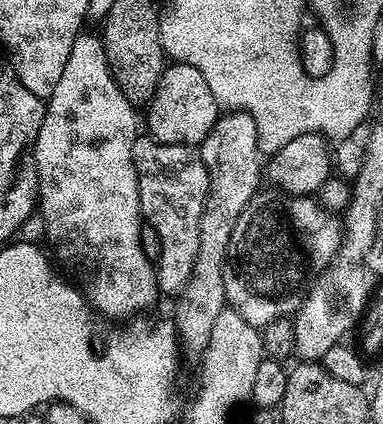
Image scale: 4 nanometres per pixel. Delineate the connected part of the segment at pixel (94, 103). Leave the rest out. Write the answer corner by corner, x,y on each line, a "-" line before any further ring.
82,32
71,44
71,56
63,67
63,76
47,100
43,124
31,151
37,165
39,216
45,225
44,237
53,245
51,254
70,270
86,303
109,318
128,320
140,315
159,298
155,262
144,254
140,240
143,225
137,173
133,163
133,145
139,137
134,103
123,96
109,67
105,44
96,33

